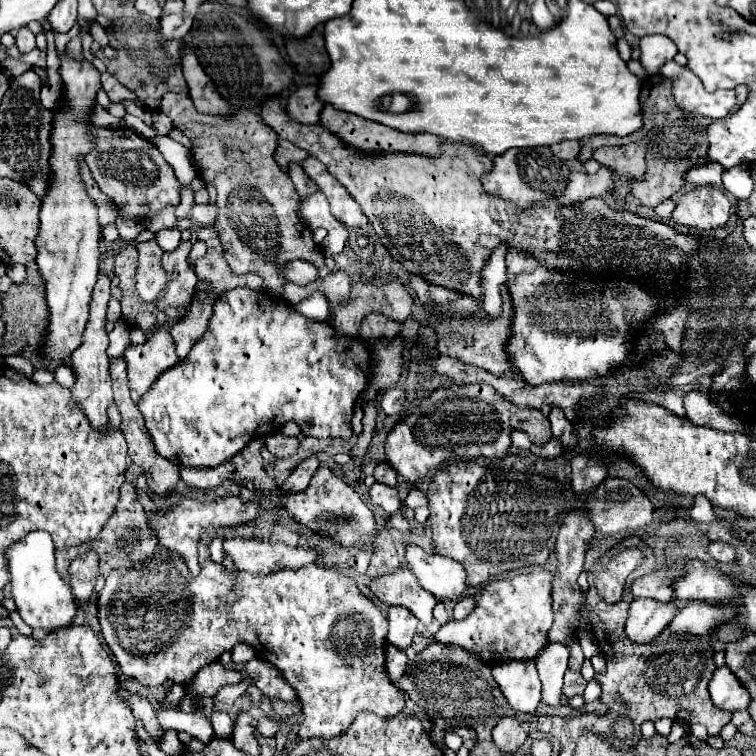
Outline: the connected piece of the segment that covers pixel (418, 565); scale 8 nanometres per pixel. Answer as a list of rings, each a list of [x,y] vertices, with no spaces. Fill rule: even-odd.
[[[411,545],[411,553],[407,553],[407,563],[419,583],[437,599],[459,599],[469,587],[463,565],[449,557],[433,555],[423,551],[421,547]]]

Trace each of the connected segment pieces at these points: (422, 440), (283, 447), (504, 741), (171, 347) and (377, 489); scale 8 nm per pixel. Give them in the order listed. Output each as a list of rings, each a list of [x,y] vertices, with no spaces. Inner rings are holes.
[[[453,385],[433,391],[419,407],[401,419],[387,435],[385,453],[387,463],[405,477],[411,485],[419,485],[421,479],[443,463],[457,459],[501,459],[511,447],[511,431],[519,429],[529,435],[537,445],[551,439],[549,419],[535,407],[519,407],[503,399],[491,385]]]
[[[273,433],[273,435],[265,437],[265,445],[275,457],[289,457],[297,451],[299,439],[297,437],[287,437],[283,433]]]
[[[513,717],[501,719],[493,731],[493,741],[505,753],[515,753],[523,745],[523,741],[529,737],[529,725],[525,725],[525,729],[521,729],[521,731],[523,733],[519,733],[519,735],[515,733],[515,719]]]
[[[167,327],[155,329],[143,345],[129,347],[125,351],[129,389],[145,395],[161,373],[175,367],[179,357],[175,353],[175,341]]]
[[[375,483],[369,491],[371,499],[375,505],[379,505],[383,511],[387,513],[397,513],[401,501],[399,501],[399,495],[397,495],[397,489],[395,487],[387,487],[383,483]]]

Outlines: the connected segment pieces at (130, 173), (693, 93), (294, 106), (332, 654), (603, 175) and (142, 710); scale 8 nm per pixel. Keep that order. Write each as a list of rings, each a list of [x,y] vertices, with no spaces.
[[[91,127],[91,133],[95,135],[95,147],[85,155],[85,161],[99,189],[117,205],[123,217],[149,219],[167,205],[179,205],[179,183],[173,167],[163,159],[161,151],[151,141],[135,135],[135,131],[127,127]]]
[[[669,61],[661,67],[661,73],[675,79],[675,99],[679,103],[679,107],[685,111],[685,113],[693,115],[702,115],[711,117],[711,119],[723,119],[731,113],[731,109],[735,107],[735,91],[729,89],[729,91],[715,91],[715,93],[709,93],[703,89],[701,81],[687,69],[687,67],[681,67],[677,65],[675,61]]]
[[[303,85],[289,93],[287,113],[293,115],[293,119],[307,125],[319,123],[321,109],[323,109],[323,101],[317,97],[317,85]]]
[[[159,549],[155,551],[153,555],[149,555],[143,563],[137,563],[135,567],[127,569],[127,571],[113,571],[107,581],[105,581],[105,587],[99,591],[99,601],[97,601],[97,607],[99,607],[99,623],[101,623],[101,631],[103,631],[103,637],[109,645],[109,649],[113,651],[123,675],[139,681],[141,685],[145,687],[161,687],[161,685],[181,685],[181,687],[189,687],[195,679],[195,675],[219,661],[219,657],[225,653],[225,651],[233,651],[233,647],[237,643],[247,643],[251,645],[255,651],[257,651],[257,657],[271,663],[273,667],[277,667],[283,675],[283,679],[297,691],[297,699],[301,701],[301,707],[303,707],[303,713],[305,713],[305,719],[301,723],[301,729],[299,729],[299,739],[309,739],[309,737],[319,737],[319,739],[331,739],[331,737],[337,737],[341,735],[355,719],[355,715],[359,711],[373,711],[377,713],[379,717],[395,717],[403,711],[405,707],[405,695],[403,691],[399,691],[387,671],[385,671],[385,635],[387,635],[387,617],[381,613],[381,609],[371,601],[367,599],[355,579],[347,573],[337,573],[329,567],[321,567],[321,565],[307,565],[299,571],[279,571],[275,575],[253,575],[253,573],[245,573],[245,571],[233,571],[233,573],[225,573],[223,567],[219,563],[213,563],[213,561],[205,561],[203,563],[203,569],[197,577],[191,577],[183,557],[179,553],[173,553],[169,549]]]
[[[605,167],[599,169],[597,175],[587,175],[587,173],[571,173],[569,185],[559,199],[561,207],[569,207],[573,203],[585,201],[589,197],[601,197],[603,193],[609,193],[613,185],[613,175]]]
[[[123,691],[123,693],[121,693],[121,699],[123,699],[125,705],[131,709],[133,717],[143,723],[145,731],[149,733],[149,737],[151,737],[157,745],[161,745],[161,739],[163,739],[165,729],[157,723],[157,713],[155,713],[153,705],[151,705],[145,697],[139,697],[139,695],[129,693],[129,691]]]

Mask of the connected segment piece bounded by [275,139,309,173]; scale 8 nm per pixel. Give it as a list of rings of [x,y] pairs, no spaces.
[[[279,141],[279,147],[277,147],[277,151],[275,151],[275,161],[279,163],[279,167],[287,173],[289,171],[289,163],[291,161],[303,161],[303,159],[307,159],[309,157],[309,153],[305,151],[305,149],[299,149],[299,147],[295,147],[293,143],[289,143],[289,141]]]

